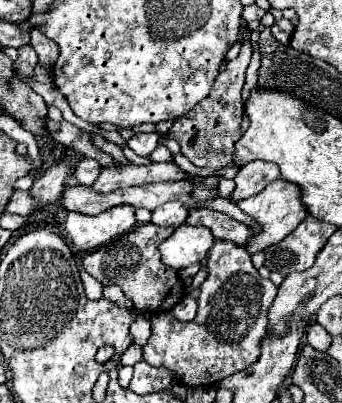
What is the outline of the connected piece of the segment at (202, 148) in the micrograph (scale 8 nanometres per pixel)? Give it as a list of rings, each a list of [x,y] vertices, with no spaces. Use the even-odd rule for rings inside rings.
[[[245,40],[239,56],[223,66],[223,72],[217,76],[211,94],[201,100],[185,116],[177,118],[169,130],[169,136],[175,138],[181,146],[181,154],[187,156],[195,166],[221,170],[235,166],[235,142],[241,138],[241,120],[243,120],[243,98],[241,90],[245,84],[245,70],[251,60],[251,42]]]

